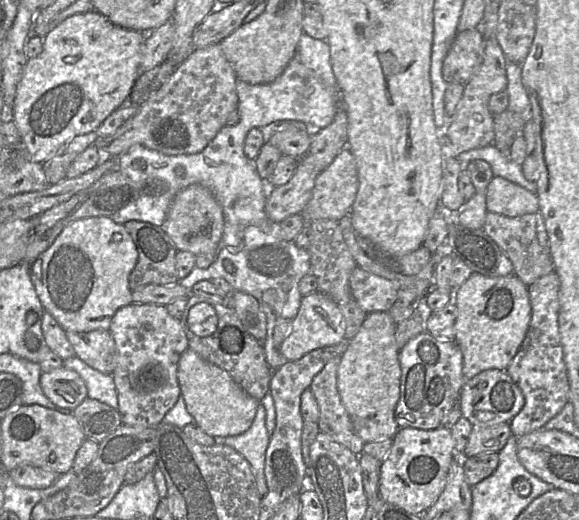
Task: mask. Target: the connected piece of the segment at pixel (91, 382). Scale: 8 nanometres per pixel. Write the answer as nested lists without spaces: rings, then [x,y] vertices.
[[[77,356],[63,360],[63,366],[80,375],[86,385],[88,398],[114,409],[118,408],[118,396],[112,374],[104,374],[91,368]]]

